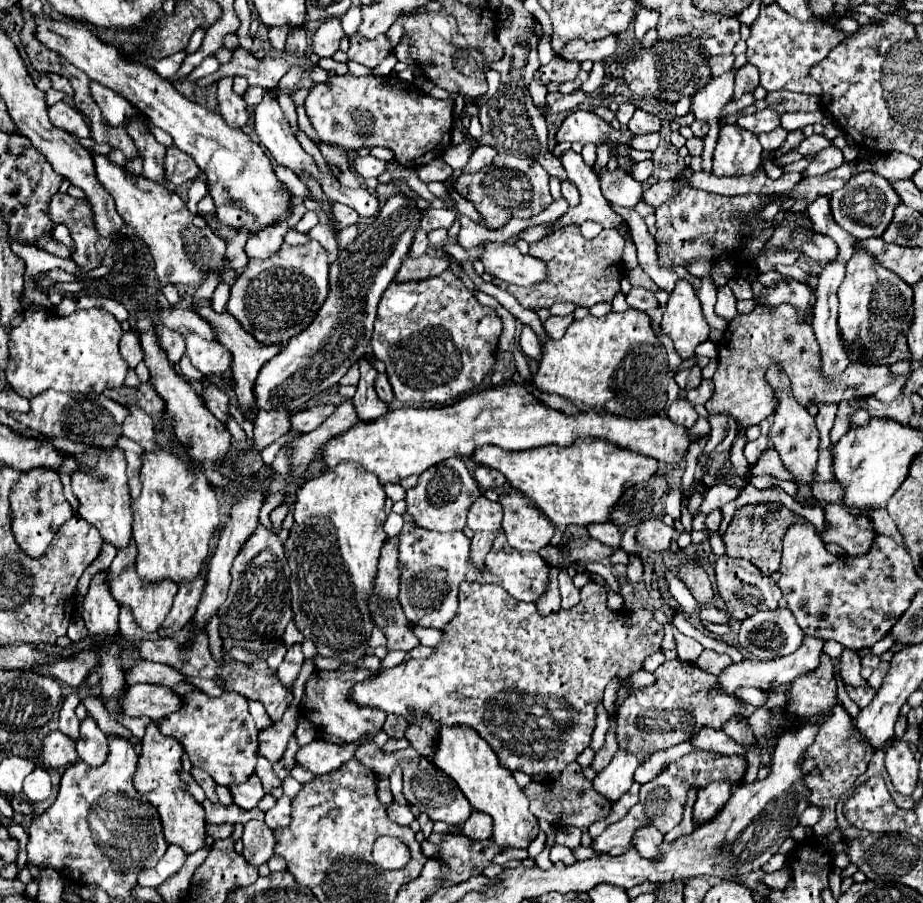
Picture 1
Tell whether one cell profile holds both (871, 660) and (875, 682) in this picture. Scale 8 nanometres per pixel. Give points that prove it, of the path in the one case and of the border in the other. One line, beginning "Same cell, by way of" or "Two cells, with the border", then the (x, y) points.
Two cells, with the border (867, 680), (870, 678), (870, 675), (872, 675), (872, 673), (878, 668), (878, 665), (881, 661)

